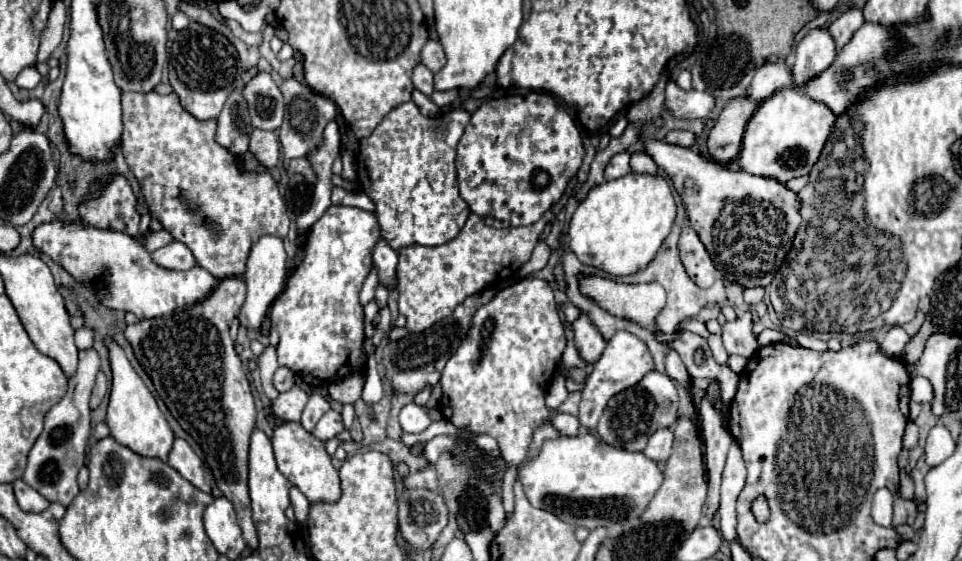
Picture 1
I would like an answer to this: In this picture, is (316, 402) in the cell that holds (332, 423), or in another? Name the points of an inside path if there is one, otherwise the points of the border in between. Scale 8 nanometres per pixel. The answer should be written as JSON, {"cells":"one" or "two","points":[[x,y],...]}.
{"cells":"two","points":[[311,433],[314,426],[317,425],[321,417],[330,408]]}

